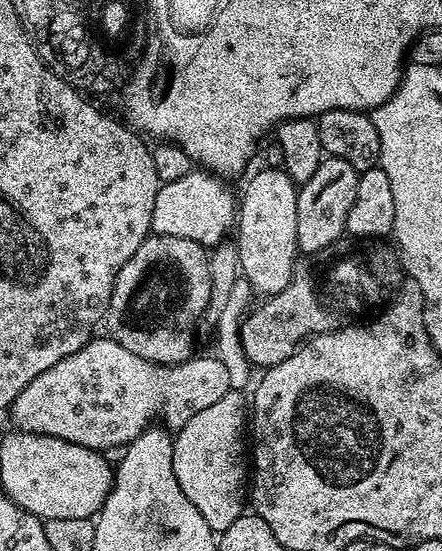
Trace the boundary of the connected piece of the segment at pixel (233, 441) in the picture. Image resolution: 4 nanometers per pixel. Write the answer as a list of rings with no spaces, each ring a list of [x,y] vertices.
[[[231,388],[216,404],[192,416],[173,435],[172,468],[184,496],[204,516],[208,528],[221,532],[244,513],[248,502],[248,398]]]

